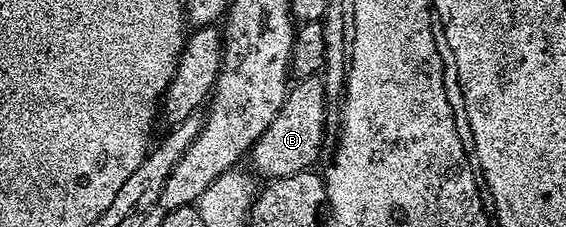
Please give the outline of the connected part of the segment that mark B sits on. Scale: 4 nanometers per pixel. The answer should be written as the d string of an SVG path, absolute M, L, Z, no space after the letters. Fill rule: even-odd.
M321 77L299 78L289 87L284 104L272 124L255 140L248 155L248 162L254 165L255 175L263 174L263 179L283 178L309 171L318 158L318 149L322 146L322 125L326 122L326 94L322 91Z

